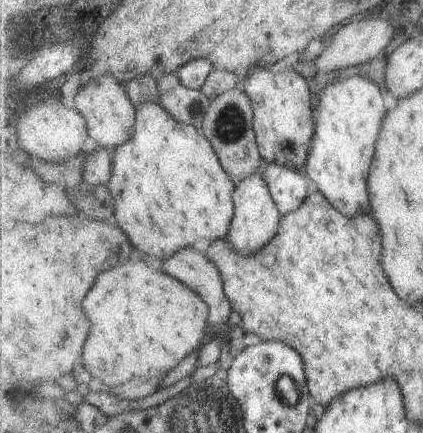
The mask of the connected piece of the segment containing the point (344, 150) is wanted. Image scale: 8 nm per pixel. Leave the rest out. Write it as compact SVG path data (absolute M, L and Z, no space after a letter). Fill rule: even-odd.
M351 77L351 79L342 81L335 79L319 95L319 105L315 110L316 130L306 165L306 173L317 183L317 187L323 192L323 195L343 215L350 218L361 214L371 214L368 177L387 111L381 89L371 79L365 79L365 77Z

